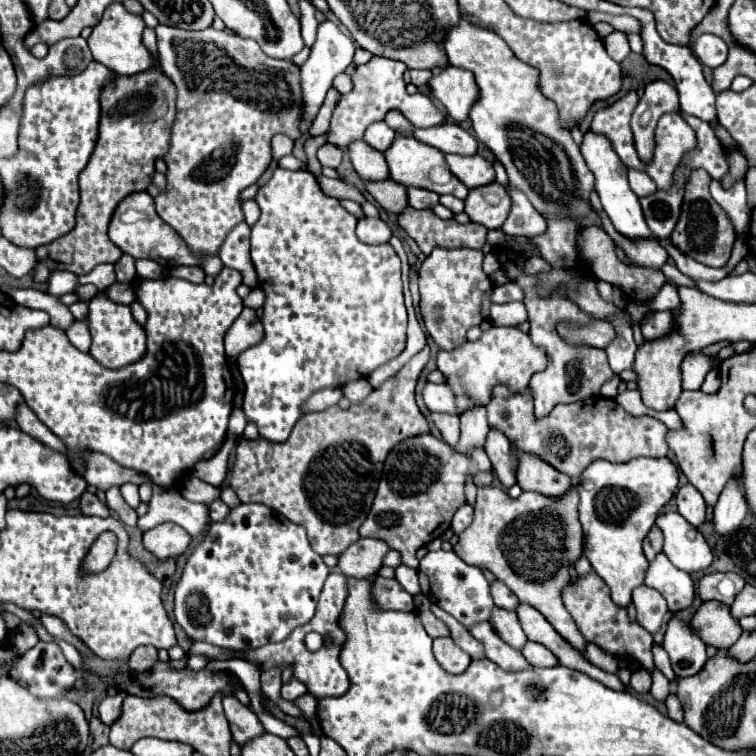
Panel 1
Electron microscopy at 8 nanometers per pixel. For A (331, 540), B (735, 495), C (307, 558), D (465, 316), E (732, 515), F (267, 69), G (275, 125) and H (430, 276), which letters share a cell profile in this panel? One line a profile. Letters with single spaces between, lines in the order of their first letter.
A
B E
C
D H
F G

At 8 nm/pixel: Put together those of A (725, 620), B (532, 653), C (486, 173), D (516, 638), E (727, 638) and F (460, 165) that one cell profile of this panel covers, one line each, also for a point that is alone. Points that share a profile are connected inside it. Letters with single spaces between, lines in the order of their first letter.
A E
B
C F
D

